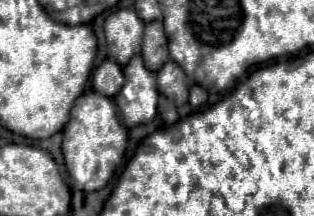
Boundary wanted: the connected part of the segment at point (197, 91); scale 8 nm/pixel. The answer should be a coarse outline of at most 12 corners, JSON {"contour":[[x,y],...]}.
{"contour":[[191,86],[189,104],[199,108],[207,102],[201,86]]}

